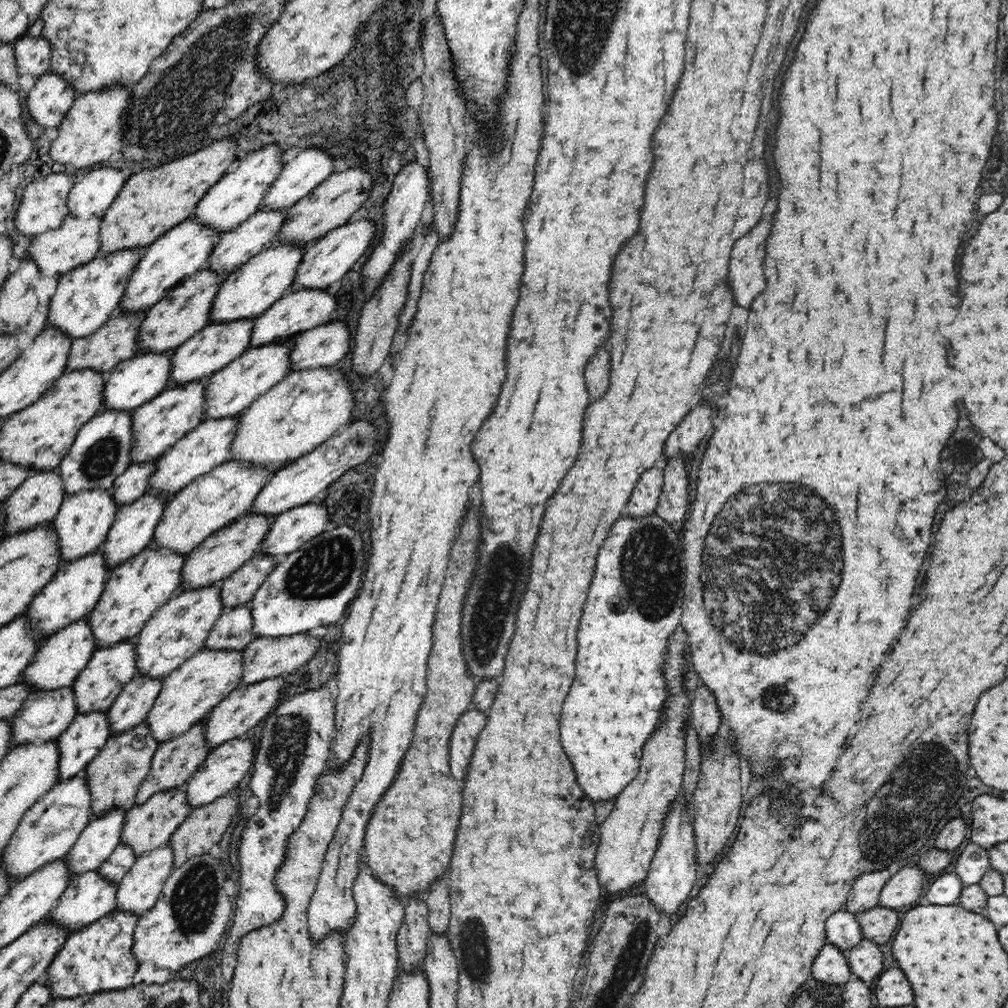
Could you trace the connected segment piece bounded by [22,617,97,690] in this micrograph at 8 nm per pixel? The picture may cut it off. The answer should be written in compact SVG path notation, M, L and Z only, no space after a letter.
M88 617L67 624L66 627L48 636L47 642L37 651L32 664L29 664L28 668L24 670L22 681L34 685L36 690L62 688L74 684L76 678L80 676L80 672L90 662L92 654L97 651L96 638Z

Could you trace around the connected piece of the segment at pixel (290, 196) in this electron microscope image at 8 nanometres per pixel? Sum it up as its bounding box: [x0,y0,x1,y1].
[261,147,337,208]

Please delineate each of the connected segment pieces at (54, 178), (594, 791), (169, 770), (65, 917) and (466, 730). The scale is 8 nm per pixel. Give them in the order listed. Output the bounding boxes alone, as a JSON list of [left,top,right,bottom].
[[15,172,76,235],[560,514,687,807],[135,718,213,804],[48,869,119,932],[450,708,488,784]]

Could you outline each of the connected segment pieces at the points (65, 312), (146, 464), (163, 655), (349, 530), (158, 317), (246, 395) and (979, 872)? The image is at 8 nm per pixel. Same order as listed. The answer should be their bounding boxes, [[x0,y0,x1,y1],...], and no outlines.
[[47,247,144,339],[111,458,159,506],[135,583,226,677],[249,526,368,636],[139,267,225,352],[205,339,294,418],[956,843,991,886]]

